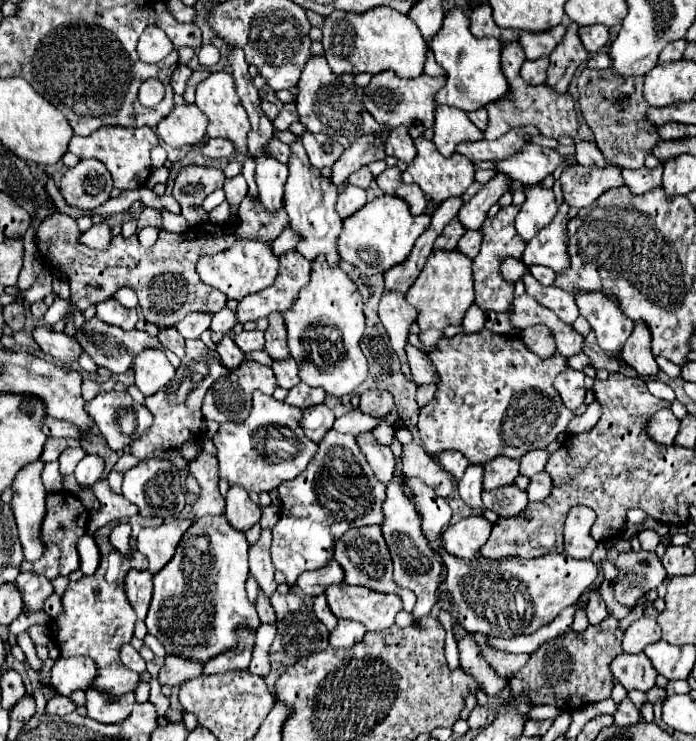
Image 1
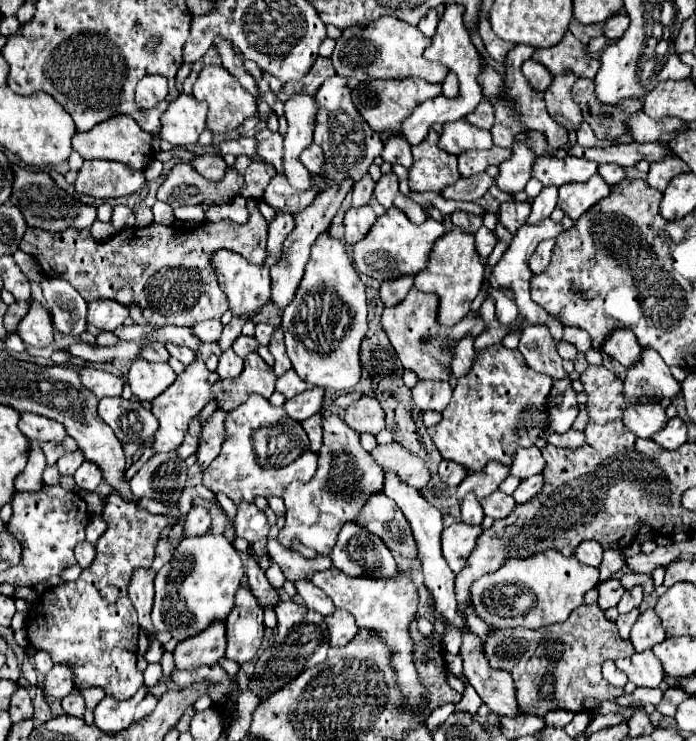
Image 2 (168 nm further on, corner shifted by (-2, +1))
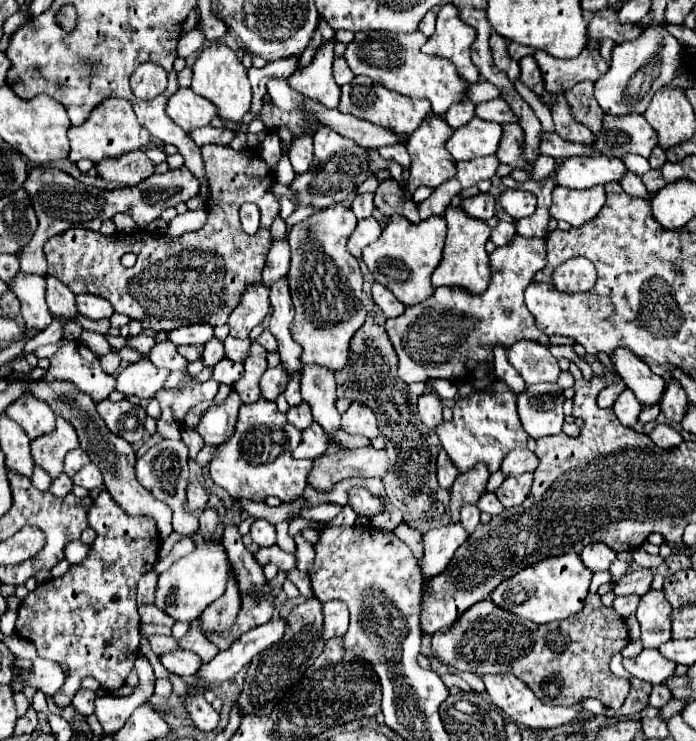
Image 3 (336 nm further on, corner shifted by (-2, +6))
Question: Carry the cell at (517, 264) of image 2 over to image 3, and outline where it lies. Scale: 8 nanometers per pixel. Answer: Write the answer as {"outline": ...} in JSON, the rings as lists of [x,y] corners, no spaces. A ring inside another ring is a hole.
{"outline":[[[515,234],[509,244],[497,248],[489,258],[491,282],[483,294],[471,296],[459,288],[439,286],[427,300],[407,306],[401,316],[385,322],[389,340],[399,356],[399,378],[403,382],[411,384],[427,378],[461,380],[477,362],[493,360],[491,348],[495,344],[511,346],[523,338],[545,346],[551,344],[549,336],[537,330],[535,318],[523,300],[533,274],[545,266],[545,242]]]}

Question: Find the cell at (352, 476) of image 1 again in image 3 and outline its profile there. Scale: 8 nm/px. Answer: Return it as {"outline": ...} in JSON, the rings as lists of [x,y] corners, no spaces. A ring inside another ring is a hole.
{"outline":[[[303,366],[301,394],[303,394],[303,400],[311,406],[313,418],[323,426],[323,430],[329,438],[329,448],[323,456],[333,456],[333,454],[345,452],[345,448],[335,440],[335,434],[343,428],[339,424],[341,414],[335,408],[333,374],[329,374],[329,370],[321,370],[321,366]]]}

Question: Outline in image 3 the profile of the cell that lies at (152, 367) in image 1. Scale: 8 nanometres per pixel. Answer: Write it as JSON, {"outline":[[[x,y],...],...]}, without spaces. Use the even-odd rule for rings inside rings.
{"outline":[[[141,358],[135,364],[129,364],[117,376],[117,390],[123,394],[133,394],[141,400],[151,400],[157,390],[163,388],[169,370],[157,368],[149,358]]]}

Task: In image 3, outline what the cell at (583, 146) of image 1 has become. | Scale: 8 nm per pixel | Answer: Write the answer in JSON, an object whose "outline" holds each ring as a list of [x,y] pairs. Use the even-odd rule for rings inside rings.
{"outline":[[[625,172],[621,178],[621,188],[631,194],[631,196],[647,196],[647,188],[643,186],[643,182],[639,180],[639,176],[635,176],[633,172]]]}

